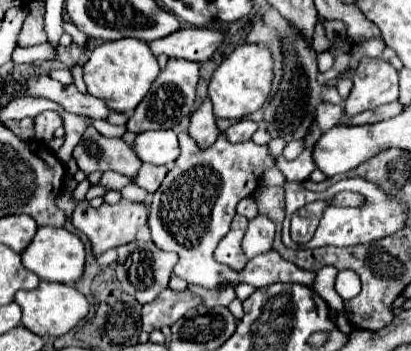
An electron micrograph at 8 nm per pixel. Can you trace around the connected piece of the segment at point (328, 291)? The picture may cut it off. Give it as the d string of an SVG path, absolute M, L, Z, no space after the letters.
M321 267L321 269L315 273L315 283L311 285L311 289L313 289L319 297L323 297L323 301L329 305L333 323L339 325L339 331L345 333L345 335L349 335L349 333L351 333L351 325L347 323L347 317L345 317L345 313L343 313L343 299L335 293L335 277L337 277L337 269L335 269L335 267Z

